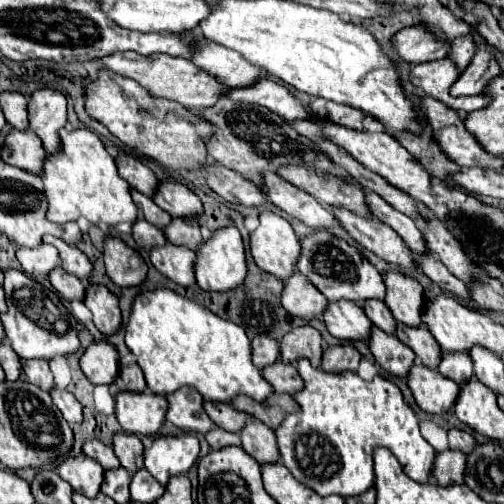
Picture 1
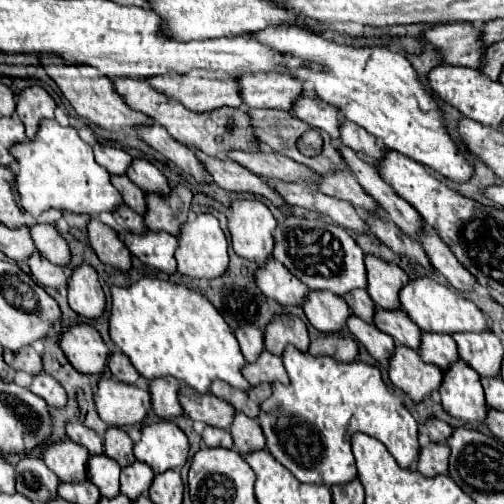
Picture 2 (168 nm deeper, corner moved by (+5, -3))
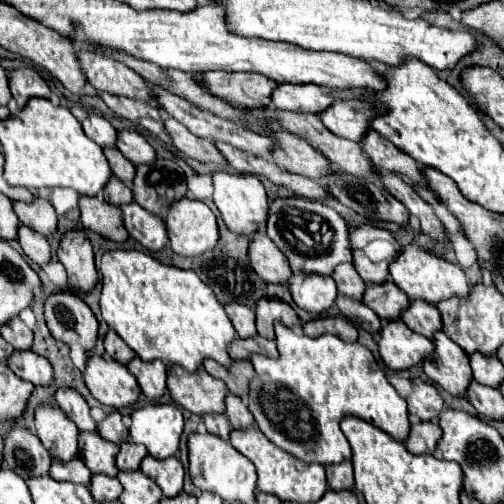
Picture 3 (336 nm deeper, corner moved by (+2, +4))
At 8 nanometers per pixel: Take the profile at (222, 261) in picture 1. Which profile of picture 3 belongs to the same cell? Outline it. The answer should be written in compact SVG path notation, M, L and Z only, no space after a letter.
M183 197L169 205L161 217L167 225L171 249L179 255L195 257L217 245L219 227L215 215L205 203Z

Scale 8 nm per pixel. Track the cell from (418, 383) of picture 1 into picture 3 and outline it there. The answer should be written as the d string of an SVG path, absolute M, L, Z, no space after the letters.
M401 319L383 323L377 345L383 363L393 371L419 365L433 351L431 339L413 333Z

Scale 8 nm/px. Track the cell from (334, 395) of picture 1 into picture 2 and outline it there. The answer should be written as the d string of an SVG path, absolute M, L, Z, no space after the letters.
M288 346L282 354L284 366L290 376L290 386L272 384L272 396L262 402L262 412L258 416L258 422L266 436L266 446L270 454L286 466L300 482L306 484L324 484L324 486L336 486L336 484L350 484L356 476L356 464L352 454L350 438L356 432L364 432L376 440L380 440L388 452L394 456L398 466L402 468L414 468L420 456L420 444L418 444L418 422L414 416L406 410L406 406L392 394L386 384L382 382L380 370L376 366L370 366L366 362L336 362L332 358L314 358L310 354L302 354L294 346Z

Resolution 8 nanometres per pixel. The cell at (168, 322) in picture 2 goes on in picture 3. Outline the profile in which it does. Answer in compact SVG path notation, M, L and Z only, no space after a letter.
M113 249L103 253L101 257L101 315L111 329L141 357L143 361L161 359L165 363L181 365L189 371L201 367L205 357L215 359L221 365L229 365L231 357L227 353L227 345L237 337L223 305L217 301L215 293L193 273L191 269L179 269L173 265L163 265L143 251L123 251Z

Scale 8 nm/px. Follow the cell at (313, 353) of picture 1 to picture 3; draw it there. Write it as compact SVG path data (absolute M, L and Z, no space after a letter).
M261 299L255 305L255 325L257 325L257 333L273 339L275 331L273 331L273 323L279 321L287 327L293 327L297 321L297 313L291 309L291 305L287 305L285 301L279 299Z

